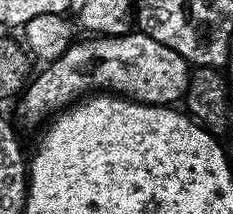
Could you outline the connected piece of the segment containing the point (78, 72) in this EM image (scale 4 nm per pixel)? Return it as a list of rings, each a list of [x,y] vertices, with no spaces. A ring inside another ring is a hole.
[[[130,32],[122,37],[84,38],[84,42],[73,41],[59,59],[48,63],[45,70],[25,86],[17,102],[17,116],[25,125],[33,126],[40,121],[41,124],[46,112],[56,113],[88,92],[110,91],[132,102],[154,106],[175,106],[186,99],[193,69],[191,63],[177,56],[173,48],[165,48],[165,44],[153,40],[153,36]]]

